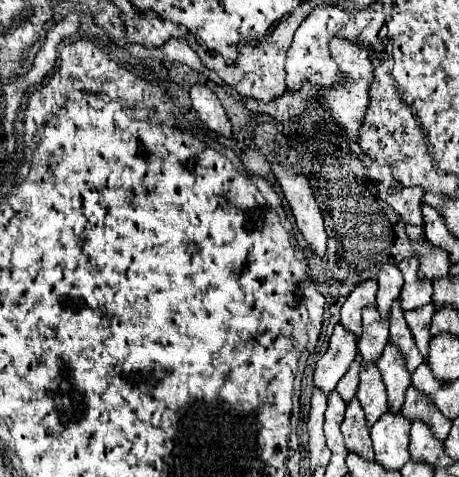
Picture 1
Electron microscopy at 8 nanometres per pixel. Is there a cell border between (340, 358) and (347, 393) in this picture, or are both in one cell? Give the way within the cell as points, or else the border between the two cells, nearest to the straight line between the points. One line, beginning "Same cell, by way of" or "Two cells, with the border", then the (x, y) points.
Two cells, with the border (335, 390), (336, 385), (340, 382), (340, 379), (344, 377), (346, 371), (348, 371), (348, 369), (351, 367), (352, 361), (354, 361), (358, 353)

